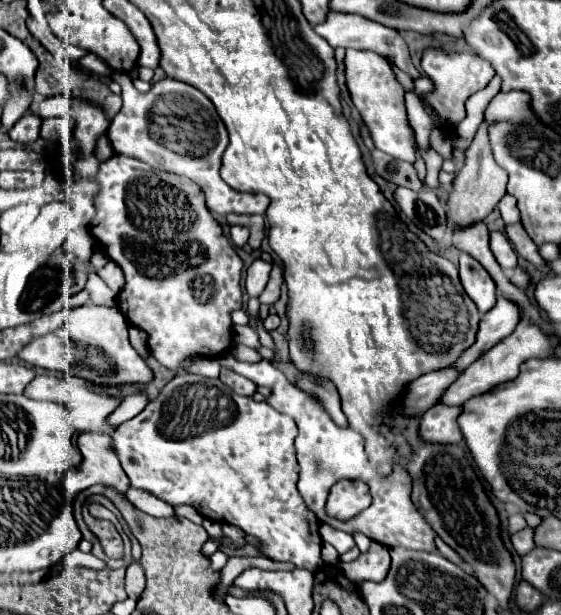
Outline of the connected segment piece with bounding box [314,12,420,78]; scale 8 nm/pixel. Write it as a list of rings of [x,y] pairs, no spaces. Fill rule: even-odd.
[[[330,12],[328,18],[314,26],[314,32],[318,36],[322,36],[332,48],[354,48],[354,50],[372,50],[384,58],[390,58],[396,62],[396,66],[404,72],[408,72],[412,78],[420,76],[420,72],[414,68],[414,64],[410,62],[410,52],[408,52],[408,46],[404,42],[404,38],[400,36],[398,30],[394,28],[388,28],[384,24],[378,24],[374,20],[368,20],[364,16],[358,16],[358,14],[342,14],[342,12]]]

